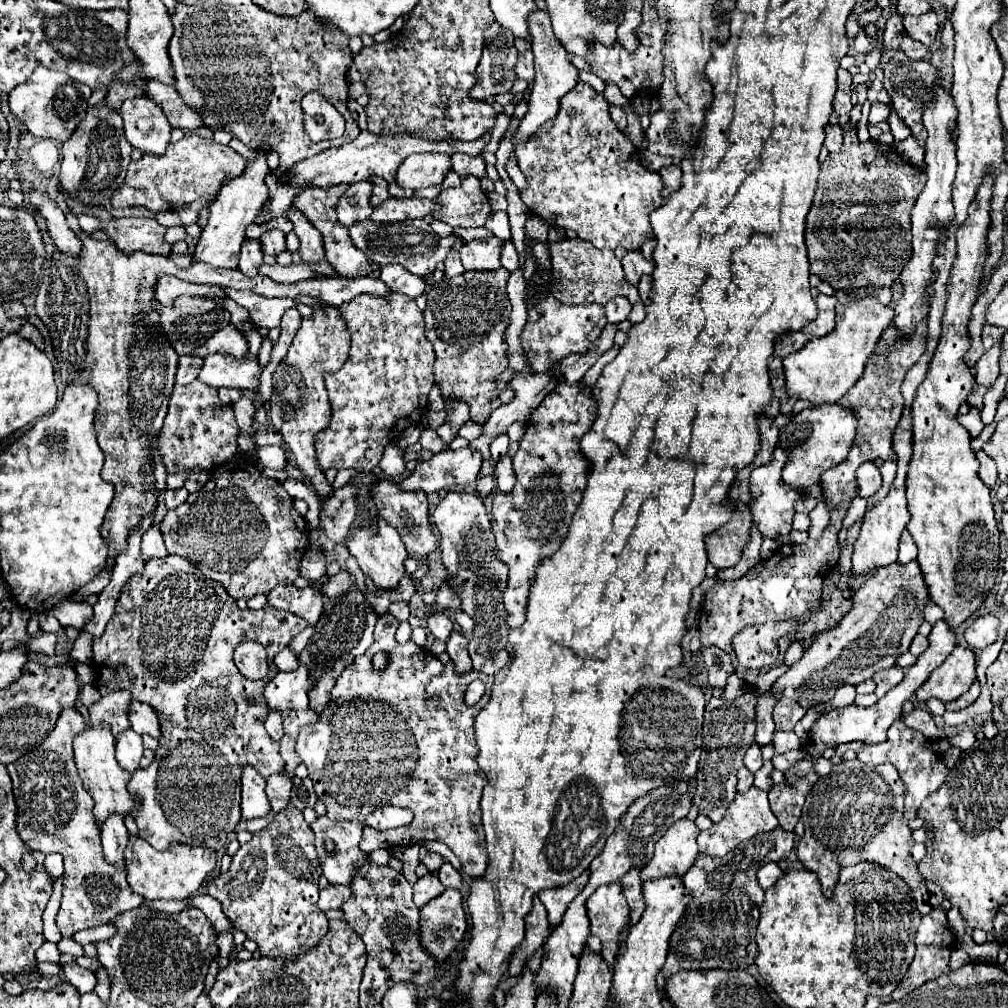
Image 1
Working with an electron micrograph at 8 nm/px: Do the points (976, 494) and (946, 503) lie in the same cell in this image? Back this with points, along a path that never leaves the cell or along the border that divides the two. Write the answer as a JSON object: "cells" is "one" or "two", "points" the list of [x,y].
{"cells":"one","points":[[960,494]]}

